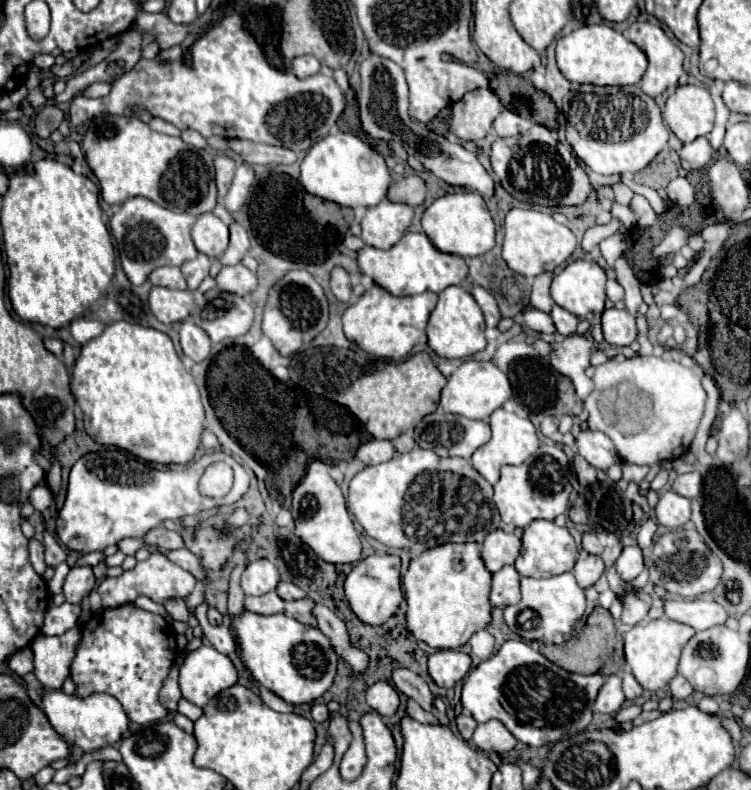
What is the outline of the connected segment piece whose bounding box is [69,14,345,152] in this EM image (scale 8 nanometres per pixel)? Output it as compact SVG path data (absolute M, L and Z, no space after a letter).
M227 14L217 24L213 24L207 32L203 32L191 46L191 66L161 62L161 60L145 60L141 58L131 72L123 74L111 84L111 92L103 98L91 100L83 96L75 96L71 100L71 126L83 126L99 112L115 114L115 116L139 116L141 110L147 110L151 116L167 120L177 128L197 130L205 138L221 136L221 138L243 138L251 142L263 142L271 146L283 146L295 152L303 152L313 146L319 138L327 136L329 128L337 122L345 108L345 96L341 88L335 84L331 76L319 74L307 80L299 80L295 74L279 72L267 64L261 46L255 38L243 28L243 20L239 14Z

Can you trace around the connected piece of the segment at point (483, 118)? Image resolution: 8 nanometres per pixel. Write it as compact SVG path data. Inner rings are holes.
M489 88L467 92L459 102L453 104L451 132L461 140L481 140L491 130L493 120L503 110L497 94Z

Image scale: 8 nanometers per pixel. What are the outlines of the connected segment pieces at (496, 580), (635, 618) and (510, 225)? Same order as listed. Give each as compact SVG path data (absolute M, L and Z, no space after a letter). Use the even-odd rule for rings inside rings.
M503 566L499 572L493 574L491 604L497 608L505 608L505 606L517 604L519 600L521 600L519 572L513 566Z
M629 590L623 596L621 622L627 626L635 626L647 618L649 608L651 608L651 596L645 590Z
M513 208L505 216L505 240L503 240L503 260L507 266L527 278L539 276L547 270L557 270L563 262L571 258L577 248L575 234L565 226L555 222L549 214L531 208Z

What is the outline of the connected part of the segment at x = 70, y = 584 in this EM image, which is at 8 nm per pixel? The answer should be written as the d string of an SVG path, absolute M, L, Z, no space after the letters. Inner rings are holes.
M73 566L65 584L63 584L63 594L67 602L71 604L81 604L81 600L93 590L95 586L95 576L89 566Z

